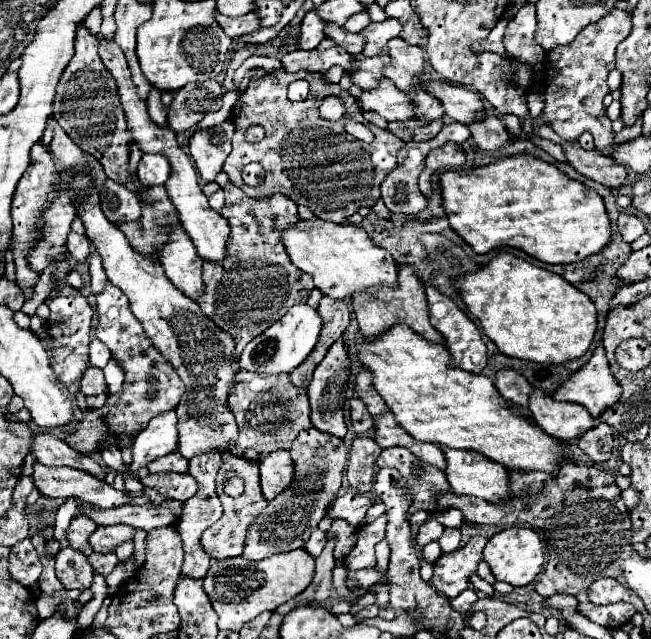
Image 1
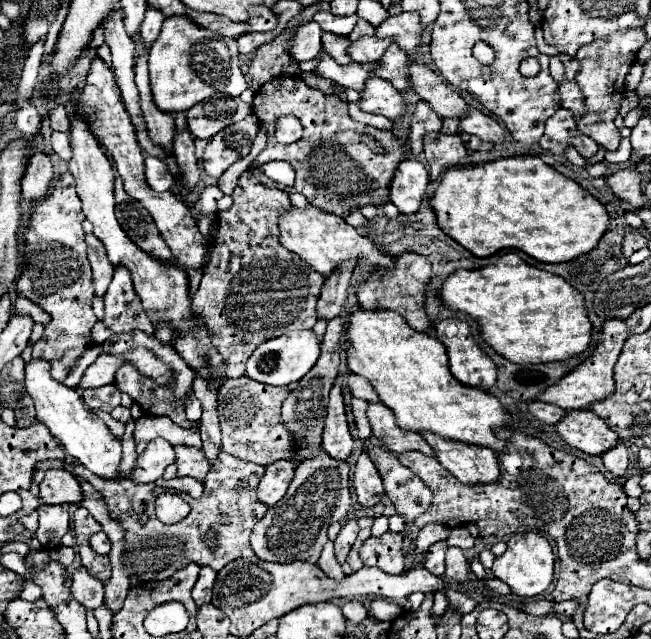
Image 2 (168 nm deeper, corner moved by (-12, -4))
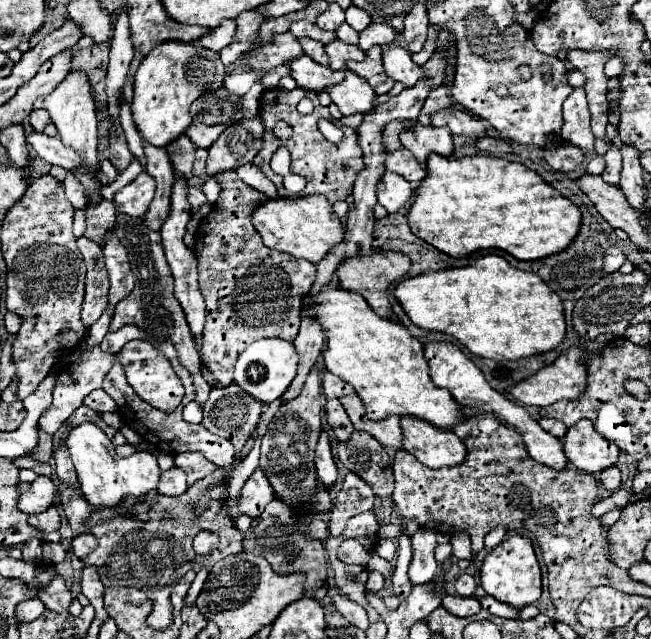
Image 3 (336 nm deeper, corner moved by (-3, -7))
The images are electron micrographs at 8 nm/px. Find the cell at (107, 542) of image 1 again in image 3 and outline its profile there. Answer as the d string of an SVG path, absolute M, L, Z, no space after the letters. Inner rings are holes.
M81 533L73 539L71 547L73 547L73 553L81 559L83 555L89 555L91 551L95 551L95 537L91 533Z

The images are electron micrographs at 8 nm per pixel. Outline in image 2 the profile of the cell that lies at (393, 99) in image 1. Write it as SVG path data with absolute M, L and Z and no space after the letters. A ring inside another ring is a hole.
M370 76L366 80L364 90L360 92L360 110L398 120L404 114L404 108L404 96L392 88L392 84L380 80L378 76Z

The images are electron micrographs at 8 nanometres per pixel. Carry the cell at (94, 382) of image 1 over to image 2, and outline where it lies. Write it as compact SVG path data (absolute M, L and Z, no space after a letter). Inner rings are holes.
M114 384L102 386L102 388L90 388L84 390L82 394L84 404L92 410L104 410L104 412L112 412L116 406L120 406L120 392Z

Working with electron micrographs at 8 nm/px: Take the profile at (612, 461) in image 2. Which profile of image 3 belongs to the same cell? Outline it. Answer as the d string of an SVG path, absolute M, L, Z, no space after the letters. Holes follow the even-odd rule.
M607 467L605 471L599 473L599 479L601 479L603 487L609 491L615 491L621 487L621 471L617 467Z

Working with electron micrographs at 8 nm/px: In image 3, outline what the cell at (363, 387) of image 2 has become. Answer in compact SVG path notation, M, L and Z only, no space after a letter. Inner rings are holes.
M325 371L323 373L323 393L327 395L327 399L341 399L343 395L355 395L355 389L343 379L339 379L337 375Z

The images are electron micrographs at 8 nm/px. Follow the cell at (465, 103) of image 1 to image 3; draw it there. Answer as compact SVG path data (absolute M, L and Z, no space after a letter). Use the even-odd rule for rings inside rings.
M397 45L383 47L383 67L393 81L403 83L405 87L413 87L419 79L423 79L423 67L413 63L411 53Z

